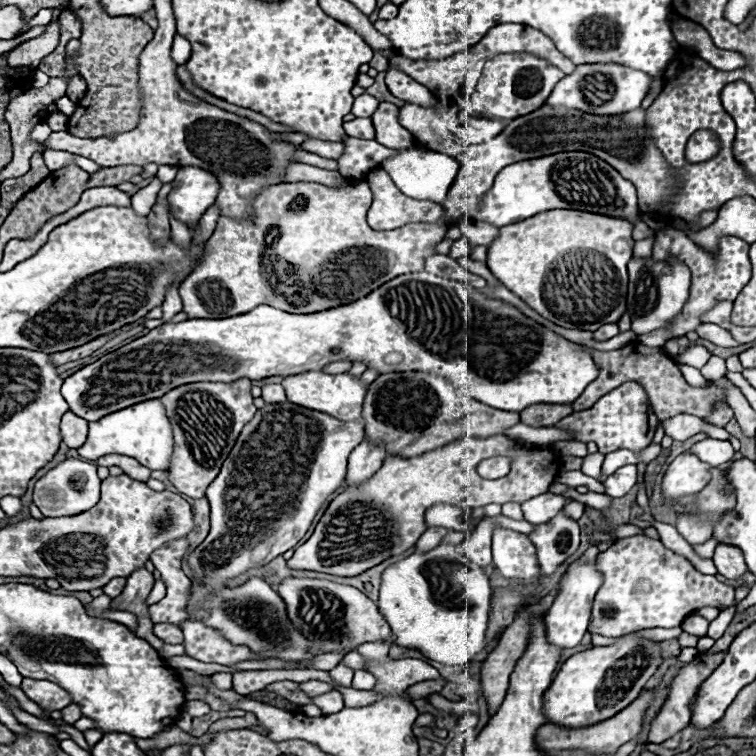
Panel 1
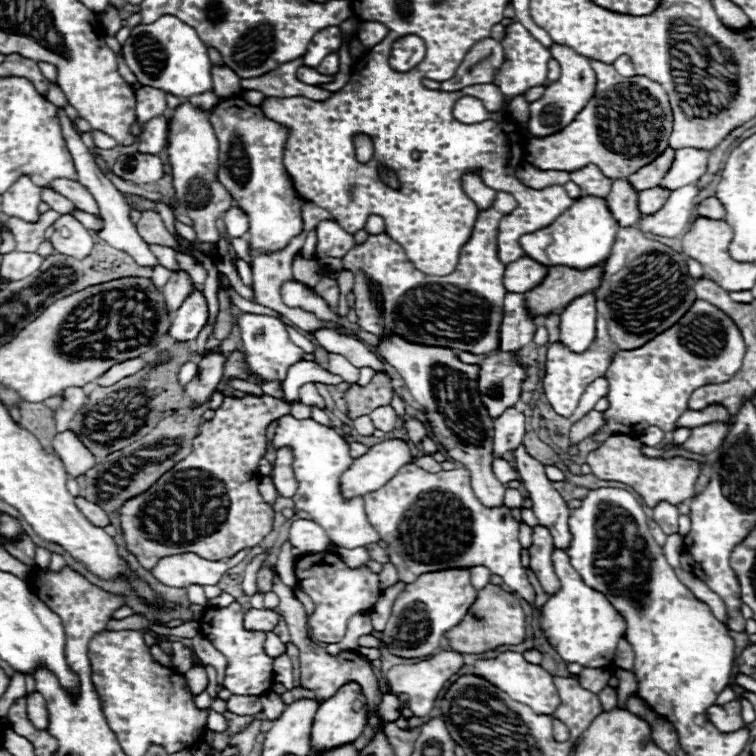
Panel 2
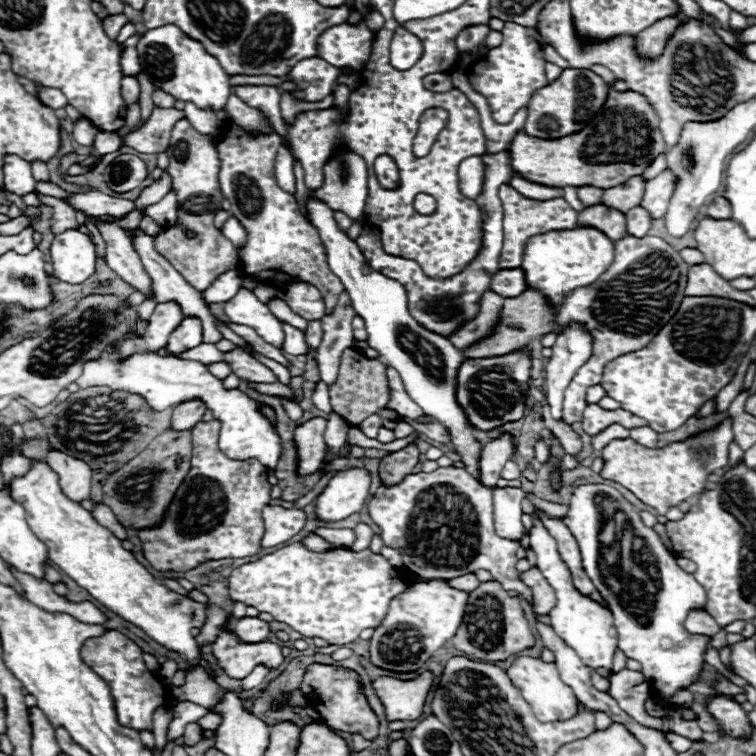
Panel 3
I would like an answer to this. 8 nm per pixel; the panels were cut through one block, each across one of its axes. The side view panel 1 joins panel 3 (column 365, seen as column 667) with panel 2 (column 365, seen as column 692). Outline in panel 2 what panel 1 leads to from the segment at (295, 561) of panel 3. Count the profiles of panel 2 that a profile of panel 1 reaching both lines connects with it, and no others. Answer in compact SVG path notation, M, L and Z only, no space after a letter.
M320 552L298 558L296 580L316 606L314 614L308 618L308 632L316 642L340 642L346 634L348 618L358 612L368 612L380 598L378 574L370 572L366 566L352 570L334 552Z

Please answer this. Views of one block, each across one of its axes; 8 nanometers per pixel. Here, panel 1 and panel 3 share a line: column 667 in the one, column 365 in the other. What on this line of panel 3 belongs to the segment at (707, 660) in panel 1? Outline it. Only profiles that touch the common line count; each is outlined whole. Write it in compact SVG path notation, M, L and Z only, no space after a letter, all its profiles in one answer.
M312 664L306 668L304 680L302 680L302 692L306 694L310 706L320 714L320 718L336 730L360 734L366 740L374 740L378 736L378 718L370 710L366 696L362 692L362 684L358 680L358 674L348 668L336 668L326 664Z

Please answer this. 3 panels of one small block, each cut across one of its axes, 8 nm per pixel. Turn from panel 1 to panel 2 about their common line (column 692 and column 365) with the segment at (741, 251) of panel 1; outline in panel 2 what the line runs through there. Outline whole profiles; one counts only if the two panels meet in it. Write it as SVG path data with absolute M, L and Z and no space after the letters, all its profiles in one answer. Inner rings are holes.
M496 194L490 210L482 210L476 218L470 240L462 246L456 270L448 276L428 276L414 268L406 258L402 246L394 242L386 232L368 236L360 246L354 246L342 264L354 272L354 296L358 326L366 332L382 336L392 330L404 340L426 346L440 346L462 350L470 354L492 354L500 344L500 324L504 318L504 294L502 284L506 266L498 258L498 222L504 214L516 208L516 200L510 194ZM368 282L378 282L384 296L384 314L376 308L376 296L370 292Z

